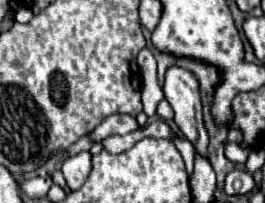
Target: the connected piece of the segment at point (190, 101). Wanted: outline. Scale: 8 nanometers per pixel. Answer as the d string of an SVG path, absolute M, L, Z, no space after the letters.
M170 67L164 81L164 97L174 111L174 121L180 133L194 145L194 151L208 157L208 133L202 123L202 103L198 81L192 73L180 67Z

